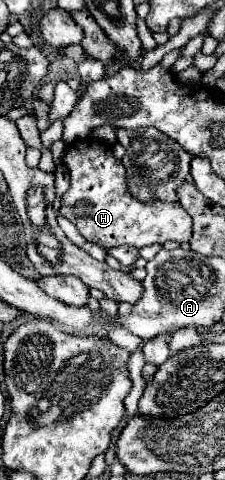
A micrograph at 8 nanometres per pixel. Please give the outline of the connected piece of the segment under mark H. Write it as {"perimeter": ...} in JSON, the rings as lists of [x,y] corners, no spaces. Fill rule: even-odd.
{"perimeter":[[[94,138],[76,140],[68,146],[64,154],[64,166],[70,172],[70,188],[62,196],[60,214],[68,218],[78,232],[102,248],[112,246],[134,246],[144,248],[150,244],[164,244],[166,240],[184,242],[192,236],[192,218],[180,202],[156,200],[152,204],[142,204],[128,190],[126,168],[112,154],[112,146]]]}

